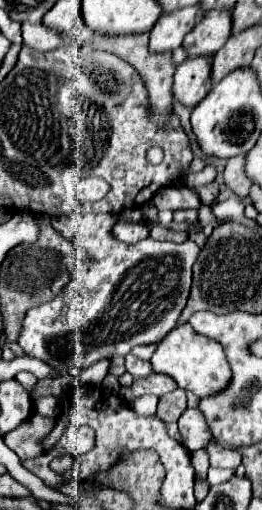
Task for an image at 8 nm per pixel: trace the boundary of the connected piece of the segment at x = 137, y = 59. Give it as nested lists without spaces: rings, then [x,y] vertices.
[[[93,33],[91,41],[87,41],[89,45],[93,45],[95,49],[103,49],[103,51],[111,51],[115,55],[119,55],[121,59],[125,59],[127,63],[131,63],[137,73],[145,79],[145,85],[149,89],[149,101],[151,101],[151,117],[155,121],[165,123],[171,109],[173,109],[173,73],[175,73],[175,63],[171,59],[171,51],[165,53],[151,53],[149,51],[149,33],[141,33],[141,35],[103,35],[103,33]]]

